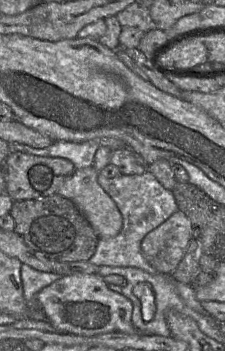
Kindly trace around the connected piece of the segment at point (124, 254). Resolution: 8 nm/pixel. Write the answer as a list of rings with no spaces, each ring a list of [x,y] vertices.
[[[149,170],[141,175],[120,174],[115,178],[106,178],[99,173],[97,181],[116,203],[123,226],[116,236],[100,238],[94,255],[88,261],[96,266],[136,267],[148,273],[158,273],[144,257],[141,242],[146,234],[178,210],[172,191],[165,189]]]

